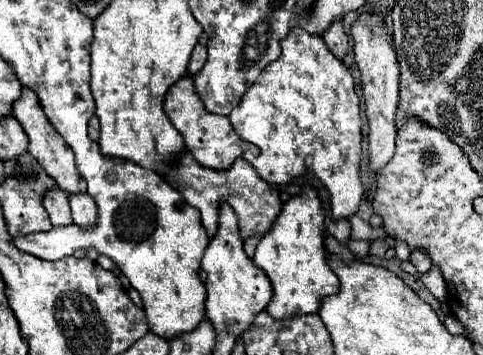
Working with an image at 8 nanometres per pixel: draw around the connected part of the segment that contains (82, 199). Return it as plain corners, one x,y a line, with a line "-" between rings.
80,193
76,197
70,197
70,207
72,207
72,221
78,227
94,227
96,225
96,201
88,193

